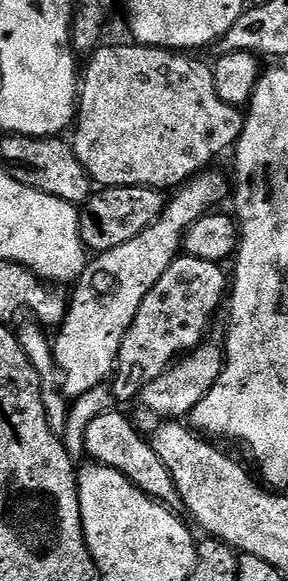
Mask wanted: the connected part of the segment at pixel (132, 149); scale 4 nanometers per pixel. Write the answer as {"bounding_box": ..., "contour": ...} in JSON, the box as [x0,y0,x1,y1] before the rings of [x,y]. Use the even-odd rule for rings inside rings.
{"bounding_box":[73,42,244,190],"contour":[[[130,42],[131,44],[104,43],[90,53],[91,61],[87,64],[87,73],[81,76],[81,91],[77,96],[77,119],[73,124],[73,147],[81,166],[91,176],[96,185],[105,188],[157,188],[160,190],[178,189],[187,183],[193,176],[199,175],[208,167],[207,164],[214,156],[219,156],[223,151],[230,149],[239,139],[239,131],[243,126],[244,115],[233,104],[221,102],[221,98],[215,90],[215,80],[210,67],[207,68],[199,60],[190,60],[190,55],[180,54],[175,50],[165,48],[149,48],[146,44]]]}

